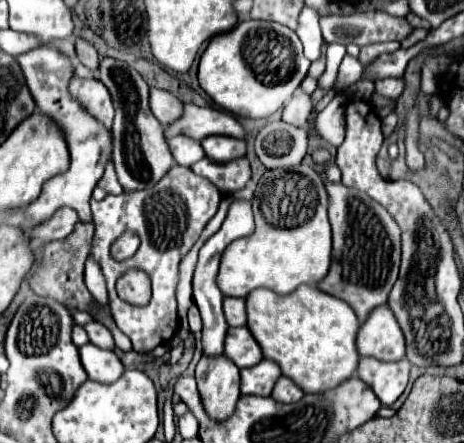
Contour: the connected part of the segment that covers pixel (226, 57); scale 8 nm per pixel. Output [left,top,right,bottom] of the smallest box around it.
[199,21,311,117]

